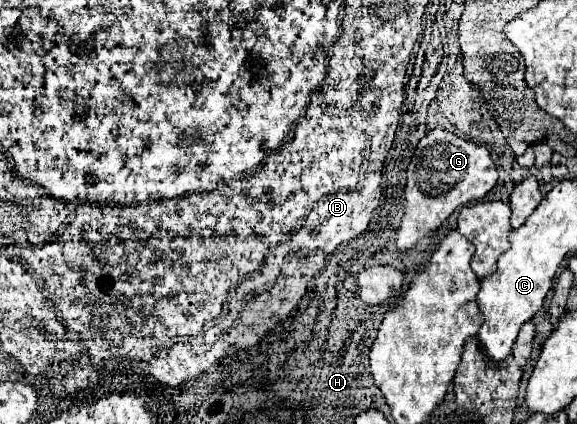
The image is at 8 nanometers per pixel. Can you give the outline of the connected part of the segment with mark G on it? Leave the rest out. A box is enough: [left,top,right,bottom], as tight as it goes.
[397,131,497,251]

